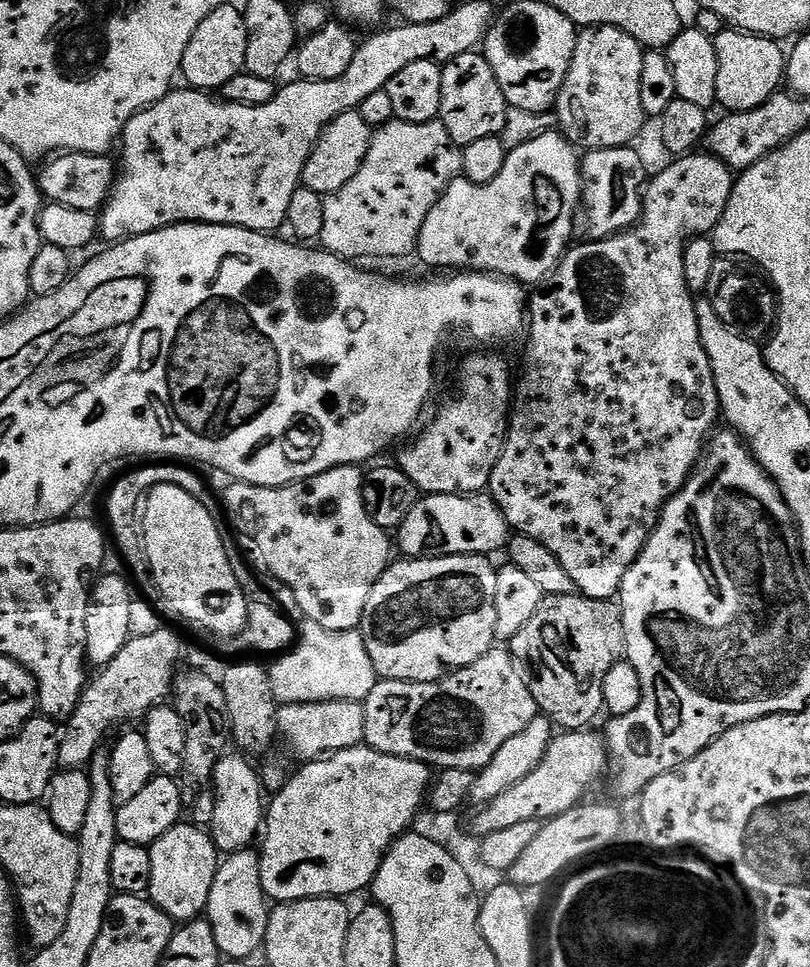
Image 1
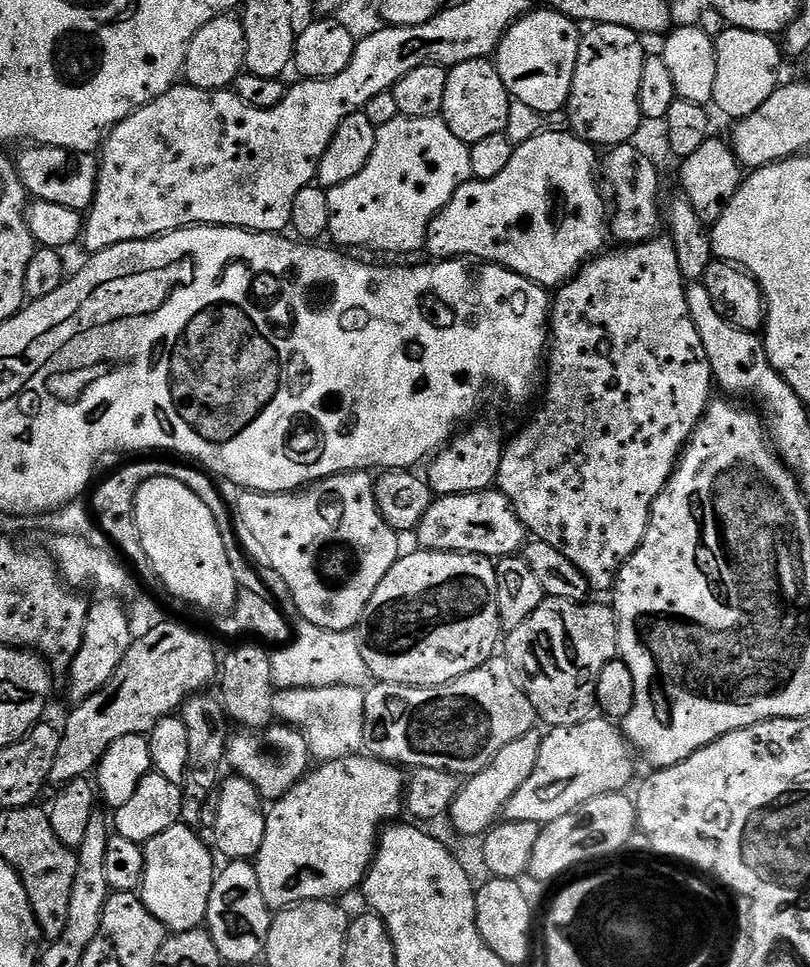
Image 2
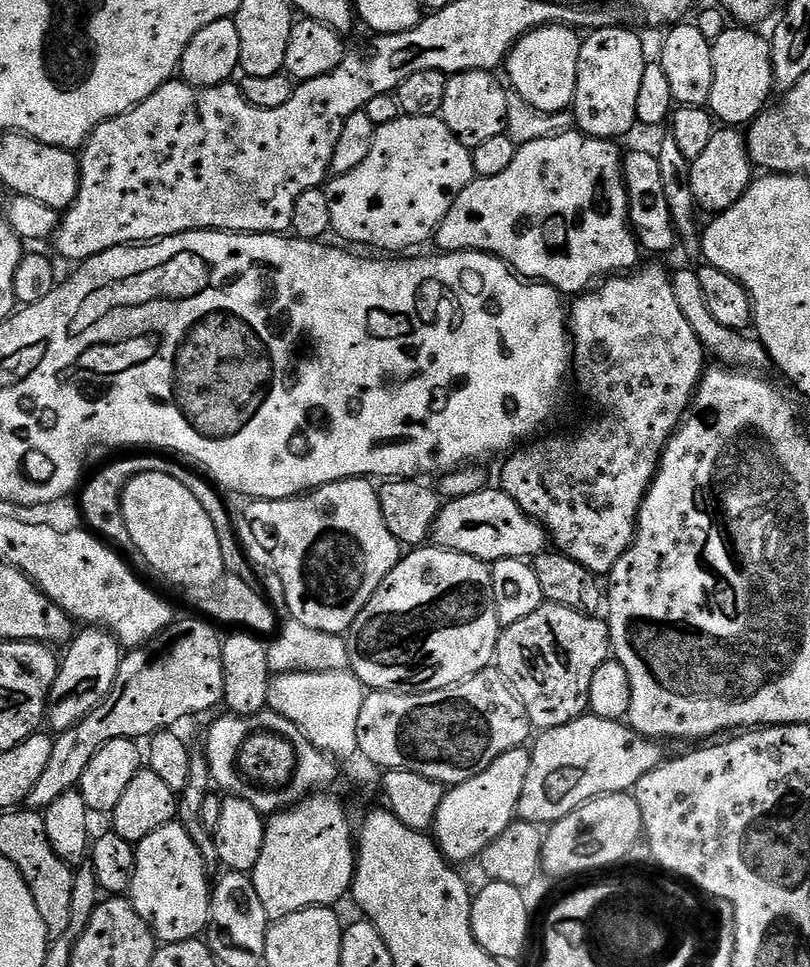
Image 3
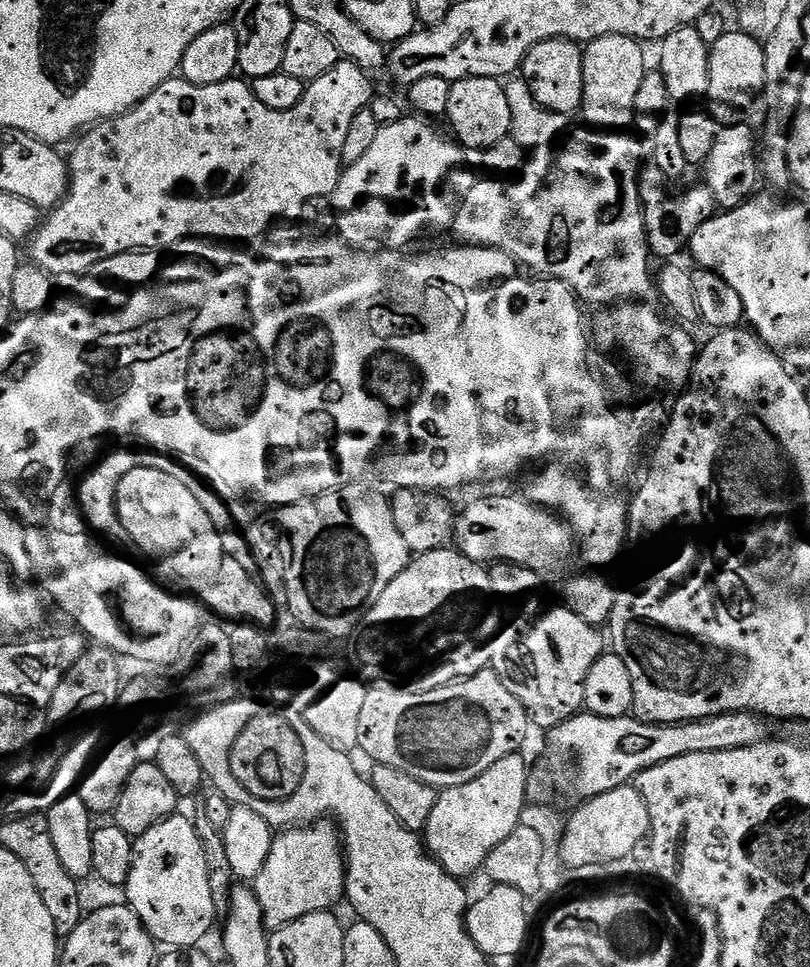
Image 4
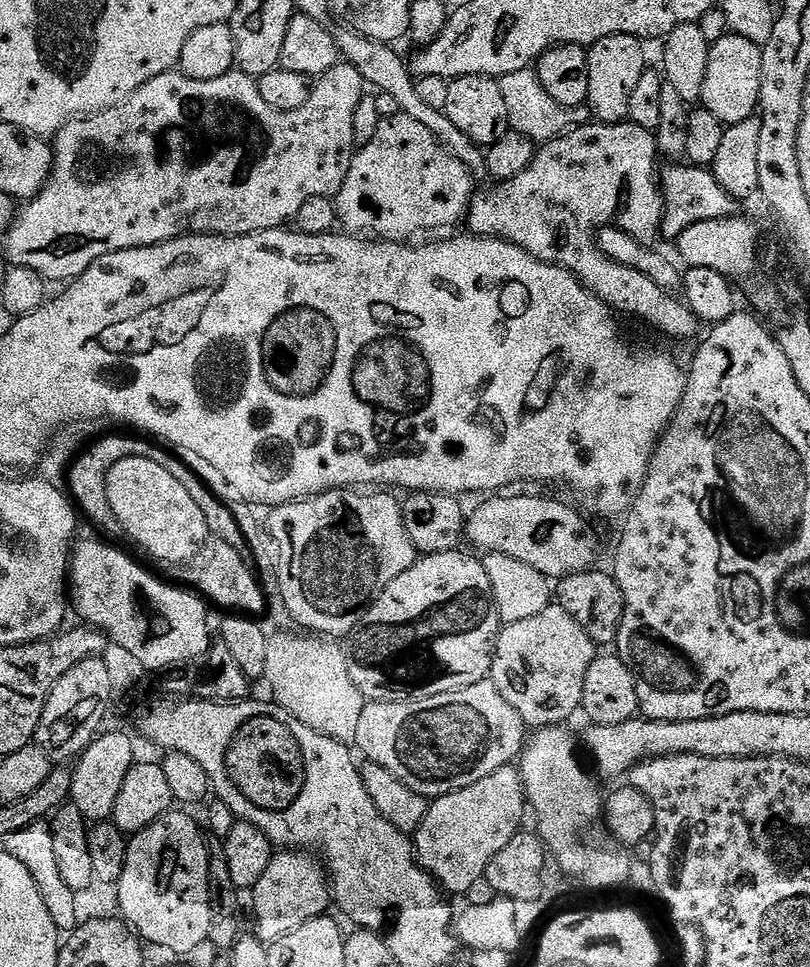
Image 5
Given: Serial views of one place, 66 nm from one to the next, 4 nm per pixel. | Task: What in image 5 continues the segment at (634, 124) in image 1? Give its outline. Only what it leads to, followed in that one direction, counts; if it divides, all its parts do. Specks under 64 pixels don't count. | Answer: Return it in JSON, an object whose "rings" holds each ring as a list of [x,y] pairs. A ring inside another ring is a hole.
{"rings":[[[618,34],[610,38],[602,38],[587,49],[588,69],[590,70],[590,90],[587,107],[601,124],[621,123],[628,115],[630,94],[634,94],[634,86],[638,86],[638,78],[646,70],[644,64],[645,45],[634,36]]]}

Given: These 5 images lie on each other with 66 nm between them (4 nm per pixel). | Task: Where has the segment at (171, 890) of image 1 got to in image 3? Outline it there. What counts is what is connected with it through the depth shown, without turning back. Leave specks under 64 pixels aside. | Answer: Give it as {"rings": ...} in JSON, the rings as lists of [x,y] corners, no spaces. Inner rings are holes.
{"rings":[[[173,822],[154,830],[150,838],[142,838],[135,845],[136,869],[132,879],[130,899],[134,910],[152,928],[157,941],[173,944],[183,940],[195,940],[200,931],[210,924],[209,869],[205,868],[202,854],[183,825]]]}

